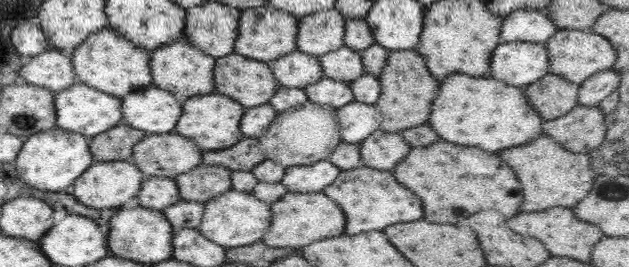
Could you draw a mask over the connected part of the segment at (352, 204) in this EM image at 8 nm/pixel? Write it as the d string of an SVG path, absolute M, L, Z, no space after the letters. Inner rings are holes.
M365 165L341 170L337 179L331 185L323 188L322 192L327 197L331 197L333 201L337 201L337 205L341 205L341 209L347 217L347 227L345 227L347 235L372 232L375 229L381 231L387 225L417 221L423 217L421 199L413 191L401 187L393 172L389 170L373 169Z

